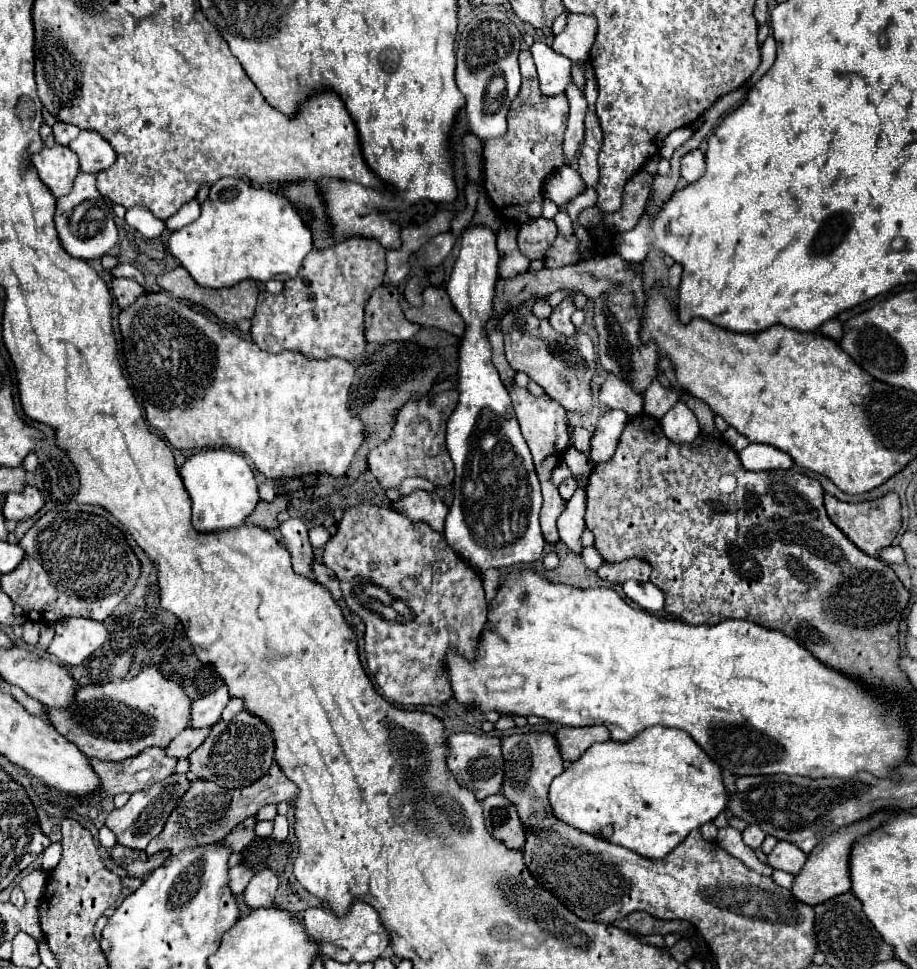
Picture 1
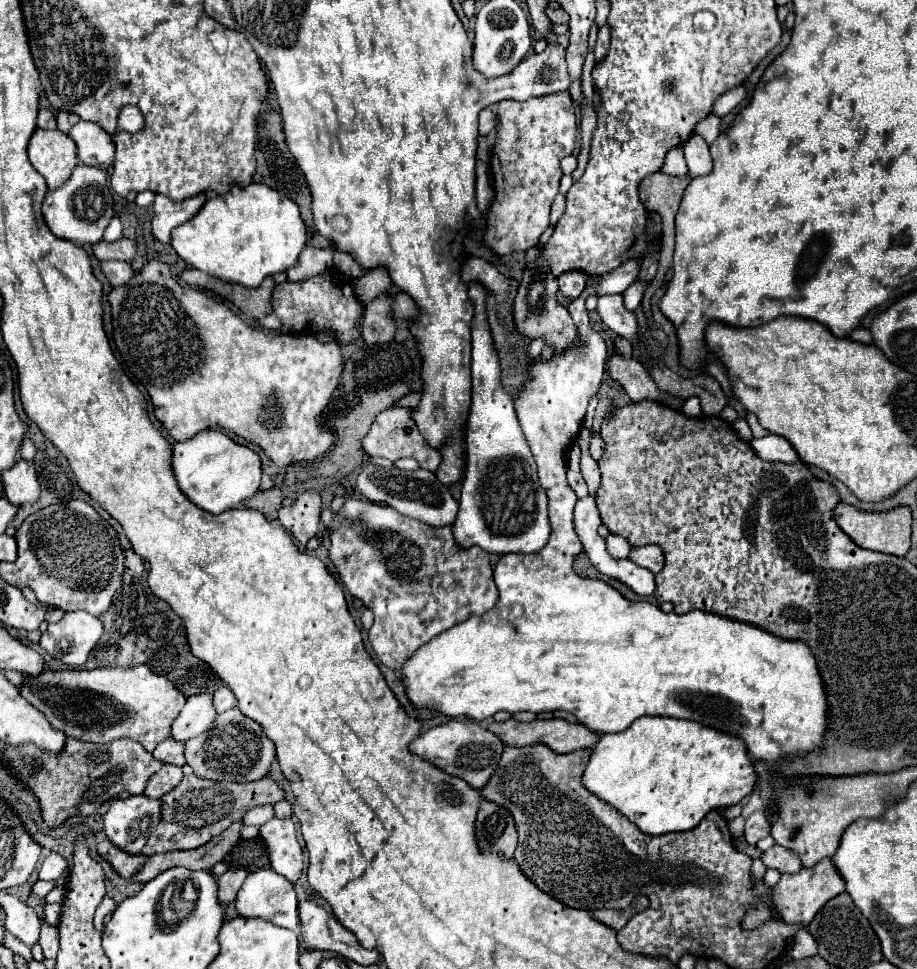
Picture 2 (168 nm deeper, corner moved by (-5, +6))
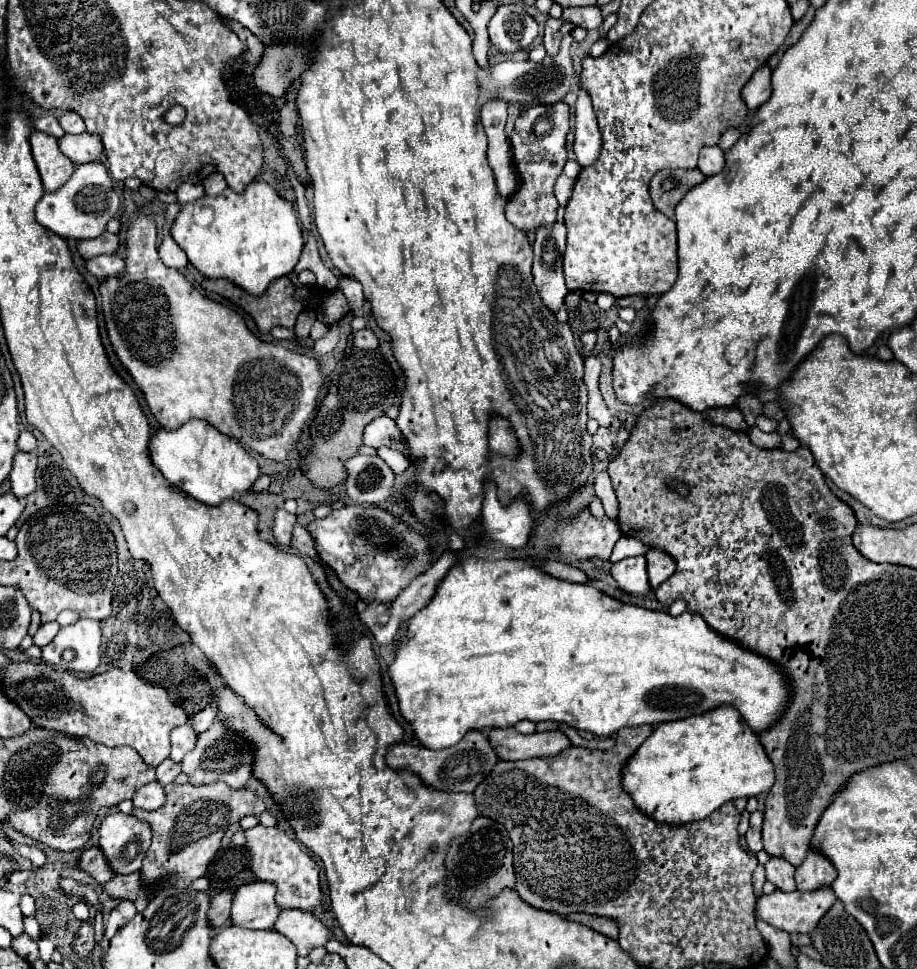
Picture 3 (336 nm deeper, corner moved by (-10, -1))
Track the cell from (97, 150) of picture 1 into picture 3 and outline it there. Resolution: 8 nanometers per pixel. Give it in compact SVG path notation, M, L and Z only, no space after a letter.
M92 133L64 135L60 139L60 149L76 165L80 165L80 163L90 163L90 161L100 161L104 153L104 143L98 135L92 135Z

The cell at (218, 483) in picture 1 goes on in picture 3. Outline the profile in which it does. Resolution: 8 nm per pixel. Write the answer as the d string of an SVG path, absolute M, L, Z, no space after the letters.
M190 419L176 431L156 431L150 441L150 453L158 471L172 485L208 507L218 507L228 499L248 493L260 475L258 461L250 453L228 435L198 419Z

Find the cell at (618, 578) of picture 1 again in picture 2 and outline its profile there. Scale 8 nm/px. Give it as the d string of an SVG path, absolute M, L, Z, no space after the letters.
M655 544L633 548L631 554L629 554L629 558L635 558L639 566L651 570L653 574L657 574L663 568L663 564L665 564L665 556L663 556L661 548L655 546Z

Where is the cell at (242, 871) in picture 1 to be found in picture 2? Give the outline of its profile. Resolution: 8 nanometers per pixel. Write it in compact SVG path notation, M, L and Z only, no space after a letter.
M231 868L223 876L219 876L219 902L225 906L235 900L243 880L247 878L247 872L243 868Z

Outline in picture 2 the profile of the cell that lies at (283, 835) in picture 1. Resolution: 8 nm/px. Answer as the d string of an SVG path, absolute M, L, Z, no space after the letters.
M271 818L259 828L259 836L267 846L271 868L295 884L303 872L303 850L293 820Z

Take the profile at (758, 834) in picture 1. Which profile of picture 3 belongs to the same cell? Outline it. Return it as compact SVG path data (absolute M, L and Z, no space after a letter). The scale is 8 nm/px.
M754 811L750 815L750 829L746 833L746 843L750 847L750 851L758 853L762 849L762 813Z

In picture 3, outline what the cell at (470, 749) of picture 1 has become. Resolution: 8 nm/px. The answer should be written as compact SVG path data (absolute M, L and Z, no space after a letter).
M472 729L464 735L464 739L448 749L432 751L422 745L410 745L410 743L398 743L388 751L388 765L394 769L408 769L416 773L426 785L440 789L440 791L462 791L462 793L474 793L480 781L490 775L492 767L500 761L496 755L496 749L492 747L490 739L484 731Z

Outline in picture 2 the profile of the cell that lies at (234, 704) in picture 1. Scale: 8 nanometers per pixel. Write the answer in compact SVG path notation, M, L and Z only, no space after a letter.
M221 686L221 688L213 694L213 706L215 706L217 712L225 712L227 708L231 708L231 706L235 706L235 704L237 704L237 700L235 700L233 692L231 692L227 686Z

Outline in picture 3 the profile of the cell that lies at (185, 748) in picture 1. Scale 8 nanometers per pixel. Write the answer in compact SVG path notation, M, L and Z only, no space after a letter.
M164 759L164 761L156 767L156 775L158 775L158 781L160 781L162 785L172 783L180 773L182 773L182 767L180 767L178 763L172 763L170 759Z

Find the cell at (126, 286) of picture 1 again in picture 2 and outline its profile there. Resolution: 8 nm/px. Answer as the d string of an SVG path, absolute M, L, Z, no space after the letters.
M105 260L99 264L99 268L107 276L111 286L127 284L127 280L131 280L131 276L133 276L131 266L127 262L121 262L121 260Z

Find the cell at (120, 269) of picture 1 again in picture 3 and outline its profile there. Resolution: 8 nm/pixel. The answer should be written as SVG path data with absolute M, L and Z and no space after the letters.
M108 231L96 239L88 239L88 241L78 243L78 251L84 259L92 259L94 255L112 255L118 251L118 247L120 247L118 235L112 235Z

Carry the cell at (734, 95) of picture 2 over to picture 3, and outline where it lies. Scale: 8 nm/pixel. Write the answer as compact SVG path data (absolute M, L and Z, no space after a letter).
M768 65L760 67L760 71L756 71L750 81L746 83L746 87L742 89L742 99L746 103L748 109L758 109L764 101L768 101L770 95L770 69Z

